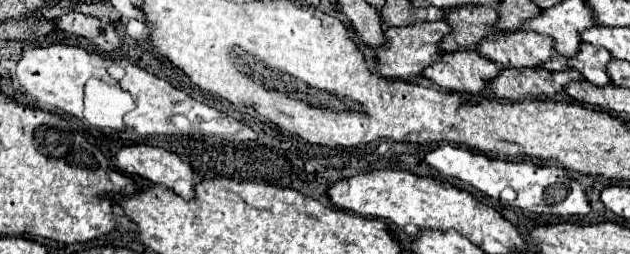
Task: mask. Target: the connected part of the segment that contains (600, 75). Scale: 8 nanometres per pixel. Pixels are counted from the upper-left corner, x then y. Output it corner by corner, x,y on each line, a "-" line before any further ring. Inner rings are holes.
582,43
578,57
568,59
566,65
570,69
580,71
586,81
604,87
604,85
612,83
612,81
608,81
608,69
606,69
608,61
612,61
612,55
604,47

